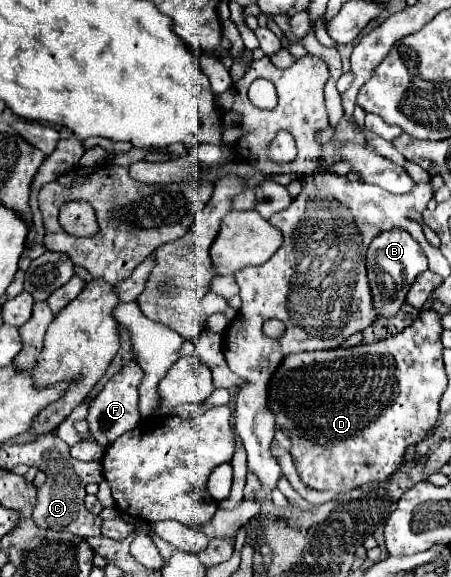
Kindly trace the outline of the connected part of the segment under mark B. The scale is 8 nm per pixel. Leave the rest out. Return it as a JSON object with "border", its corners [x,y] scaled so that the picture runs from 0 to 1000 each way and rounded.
{"border":[[[867,397],[836,407],[836,414],[818,425],[814,435],[814,477],[827,504],[827,522],[840,549],[867,549],[885,542],[898,525],[898,508],[929,473],[947,466],[947,442],[933,432],[929,418],[920,418],[898,397]]]}

